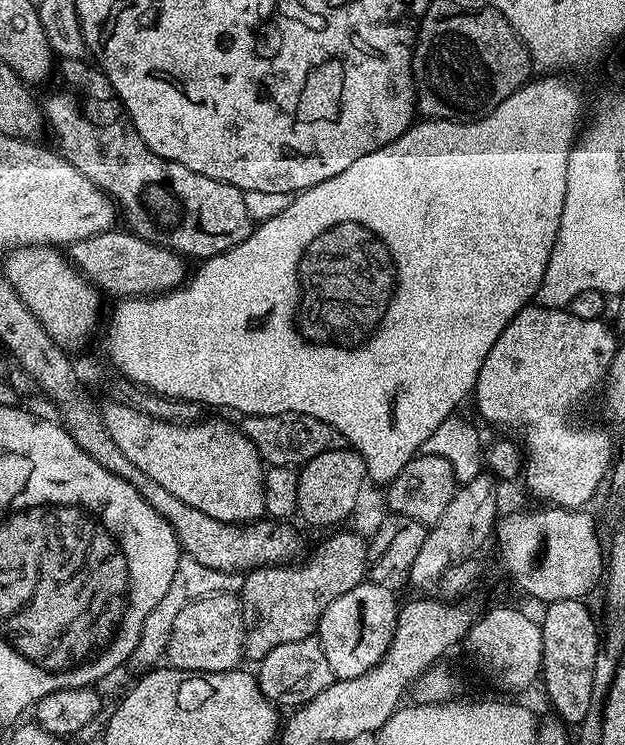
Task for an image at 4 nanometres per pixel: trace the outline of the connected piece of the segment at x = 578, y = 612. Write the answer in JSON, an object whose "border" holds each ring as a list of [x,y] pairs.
{"border":[[[583,599],[578,600],[554,600],[547,605],[544,612],[544,620],[539,621],[542,630],[542,684],[544,680],[544,692],[552,703],[552,708],[557,717],[563,720],[565,725],[579,726],[582,718],[590,710],[590,698],[594,690],[594,662],[600,653],[602,632],[598,627],[598,620],[592,617],[590,609],[584,605]]]}

